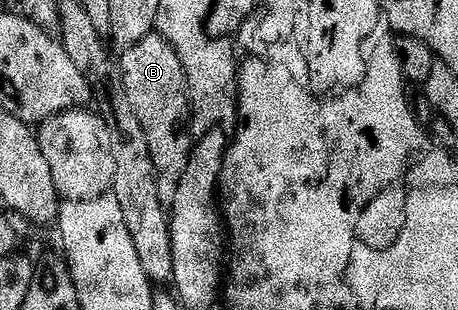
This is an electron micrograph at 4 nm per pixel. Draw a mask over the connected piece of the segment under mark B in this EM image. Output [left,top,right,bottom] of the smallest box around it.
[120,34,195,210]

